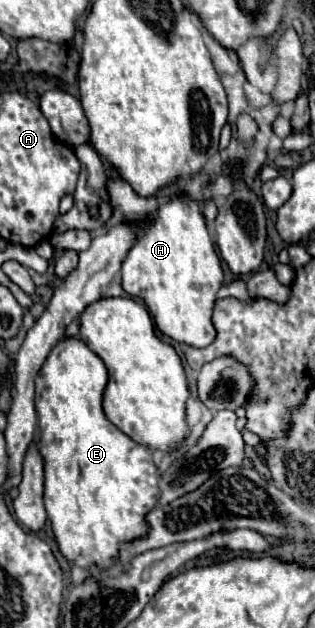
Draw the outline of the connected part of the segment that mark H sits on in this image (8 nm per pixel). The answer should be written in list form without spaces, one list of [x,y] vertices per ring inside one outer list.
[[[119,177],[115,181],[109,181],[107,189],[111,195],[113,209],[123,211],[123,221],[135,221],[135,223],[145,221],[149,225],[147,233],[143,237],[139,237],[135,247],[129,251],[125,263],[121,265],[123,289],[147,305],[157,329],[165,337],[169,337],[177,343],[199,347],[199,349],[211,345],[215,341],[215,335],[217,335],[213,321],[211,321],[211,315],[213,315],[217,291],[223,285],[223,269],[221,269],[221,259],[215,251],[215,245],[211,241],[211,235],[207,231],[207,225],[205,225],[205,219],[203,219],[199,205],[195,201],[187,199],[185,195],[175,195],[177,193],[175,187],[163,189],[155,197],[139,197]]]

